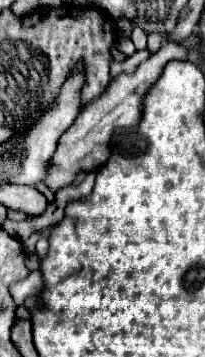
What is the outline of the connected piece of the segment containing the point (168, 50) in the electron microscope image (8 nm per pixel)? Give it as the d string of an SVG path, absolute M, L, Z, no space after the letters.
M167 41L147 61L139 63L133 73L119 73L115 79L111 79L105 93L101 97L97 97L93 103L87 103L83 107L81 115L75 119L75 123L59 137L57 149L51 157L53 165L57 165L57 169L53 169L53 173L49 173L49 177L45 177L43 183L51 191L59 191L59 189L71 185L75 181L77 173L83 173L83 171L91 173L91 171L99 169L109 159L109 139L113 135L113 129L115 127L135 127L141 119L141 101L143 101L143 95L147 93L147 89L159 79L163 67L169 61L185 59L185 57L187 57L187 51L183 45Z

